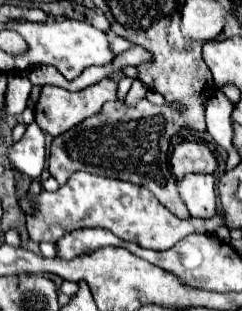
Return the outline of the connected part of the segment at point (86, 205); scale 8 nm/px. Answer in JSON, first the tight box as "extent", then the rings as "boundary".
{"extent":[26,173,224,249],"boundary":[[[74,173],[66,185],[62,185],[56,193],[40,193],[38,195],[38,211],[26,217],[28,235],[32,241],[58,241],[62,235],[74,229],[84,227],[102,227],[116,233],[124,241],[138,243],[148,249],[170,249],[182,237],[192,233],[208,233],[212,235],[220,225],[224,225],[224,217],[216,215],[212,219],[188,219],[182,221],[174,217],[148,189],[138,185],[130,185],[120,179],[108,179],[90,173]]]}

